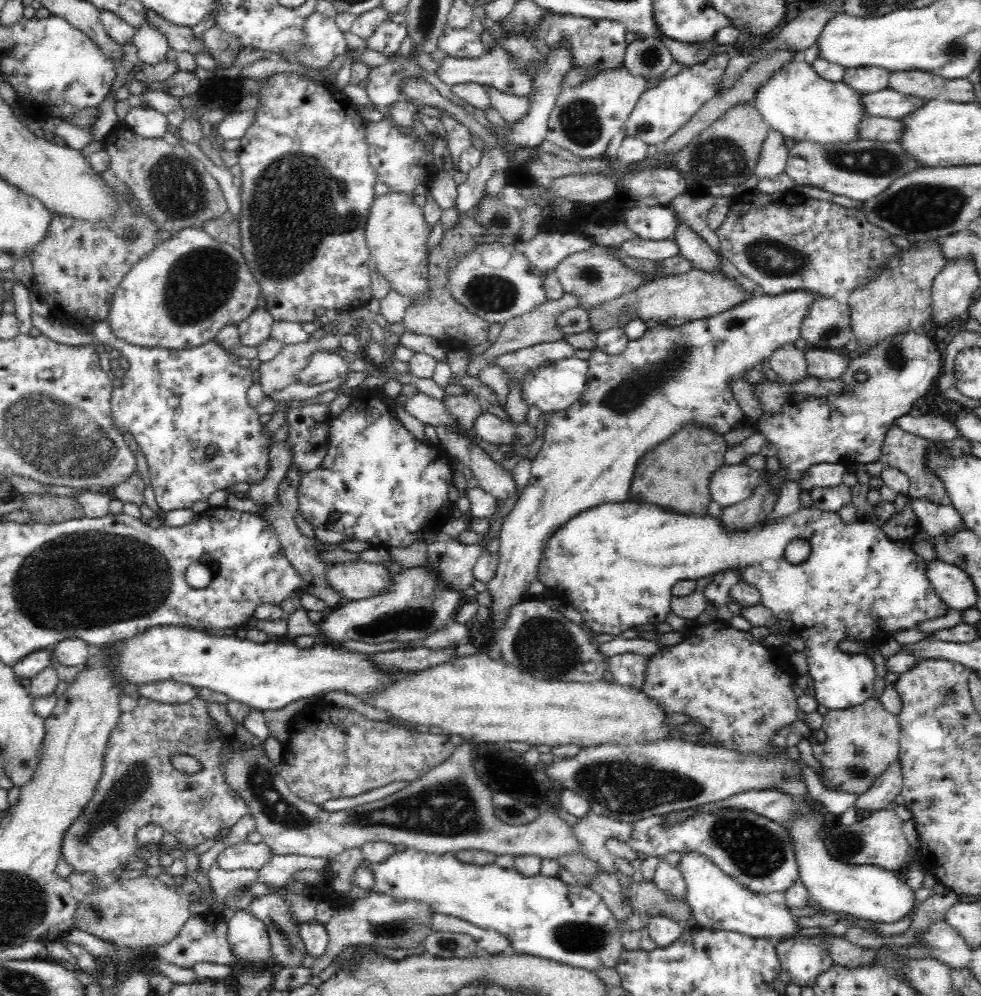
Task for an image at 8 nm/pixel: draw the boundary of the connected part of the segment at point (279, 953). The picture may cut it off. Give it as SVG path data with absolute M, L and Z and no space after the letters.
M276 893L257 896L251 900L248 910L264 923L274 962L280 968L302 966L307 950L299 935L300 923L294 922L284 899Z

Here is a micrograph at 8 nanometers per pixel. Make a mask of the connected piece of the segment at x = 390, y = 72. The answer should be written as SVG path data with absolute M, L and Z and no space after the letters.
M396 53L390 57L390 62L374 67L364 82L370 102L375 107L394 104L400 99L400 82L404 78L422 79L414 56L404 59Z

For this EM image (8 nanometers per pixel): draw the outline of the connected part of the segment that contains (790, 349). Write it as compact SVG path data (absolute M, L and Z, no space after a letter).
M794 344L778 348L770 356L768 365L772 371L776 372L780 380L790 385L802 382L809 375L805 350L797 350Z

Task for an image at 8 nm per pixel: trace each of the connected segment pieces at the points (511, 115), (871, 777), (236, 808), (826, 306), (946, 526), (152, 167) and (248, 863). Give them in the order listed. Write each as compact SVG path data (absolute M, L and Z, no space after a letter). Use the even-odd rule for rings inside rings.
M482 84L490 99L490 106L494 106L504 119L506 126L517 123L527 112L531 103L531 92L526 96L514 96Z
M861 642L866 656L872 660L876 678L874 681L875 692L864 705L852 706L852 709L845 710L824 710L823 726L816 732L810 730L810 745L814 758L822 766L822 775L818 778L822 787L826 790L842 791L860 796L872 788L874 782L892 766L899 762L899 723L897 716L888 714L880 703L880 696L883 694L884 682L886 680L886 665L884 656L877 649L877 646Z
M141 697L138 699L137 708L133 712L122 713L117 726L110 736L104 756L104 766L100 781L94 796L82 809L80 816L72 823L66 836L64 836L62 854L68 864L72 864L74 873L90 872L95 874L98 881L111 885L111 876L118 868L124 868L131 862L142 861L144 864L149 859L144 847L138 846L137 833L153 822L162 826L169 836L167 841L158 845L158 857L161 854L171 854L176 845L193 850L208 839L213 839L215 834L224 829L228 830L246 815L251 815L247 802L228 785L224 775L224 755L226 750L244 750L244 745L235 738L221 735L219 738L210 737L211 730L217 726L209 716L209 704L200 698L192 699L186 704L161 704L152 699ZM173 754L184 754L198 760L201 770L195 774L184 774L174 769L172 765Z
M816 298L815 302L808 306L808 312L800 322L799 331L799 336L805 340L807 348L830 351L843 347L852 338L850 307L838 304L835 298Z
M908 496L905 502L912 507L919 528L931 536L956 532L962 524L960 513L951 505L936 505L922 498Z
M126 100L115 102L117 122L112 132L106 134L104 147L110 157L110 169L131 190L144 214L154 220L156 227L163 232L198 227L207 220L222 217L228 210L226 199L218 182L206 171L202 162L180 145L134 134L123 123L128 108Z
M262 841L260 844L236 844L226 848L218 855L215 863L221 870L258 870L270 858L270 848Z

